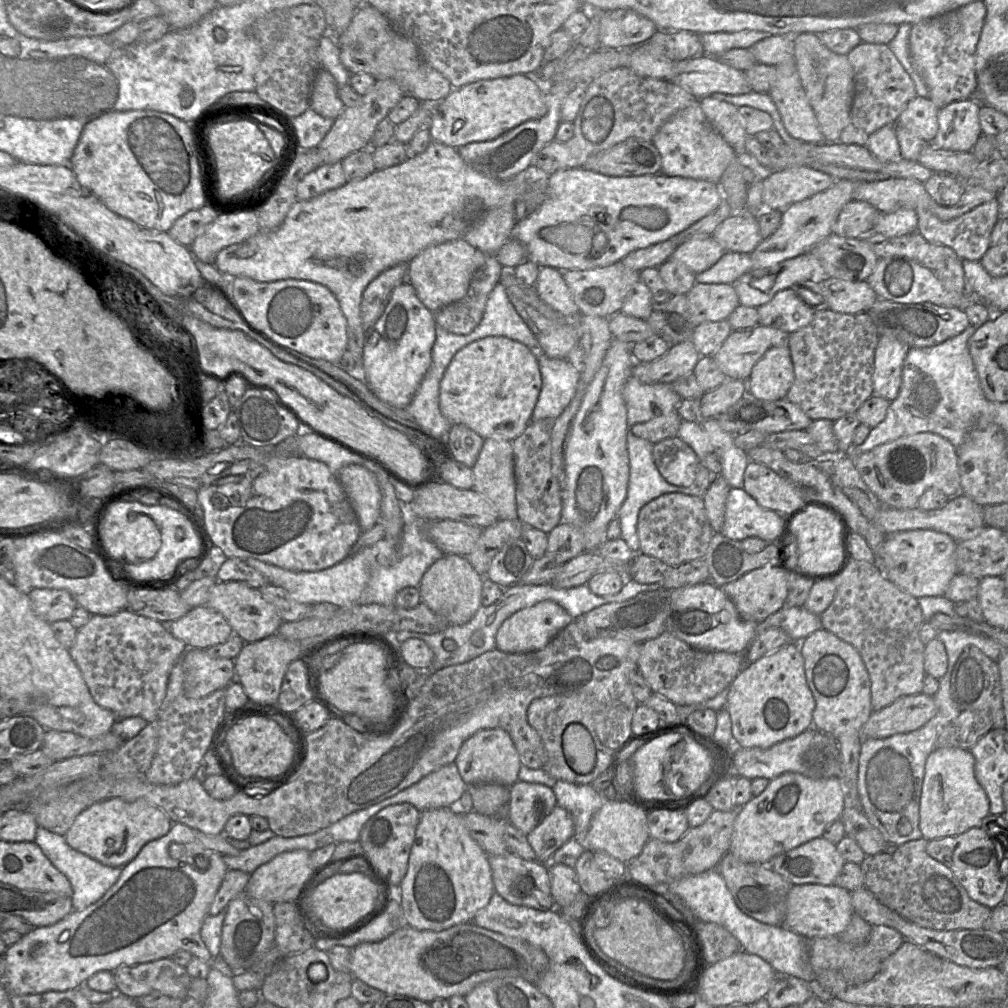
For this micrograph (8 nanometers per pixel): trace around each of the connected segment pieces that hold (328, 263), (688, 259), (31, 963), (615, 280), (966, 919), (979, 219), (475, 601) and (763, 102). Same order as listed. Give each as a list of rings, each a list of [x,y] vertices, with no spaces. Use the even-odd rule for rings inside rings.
[[[432,140],[423,153],[410,154],[398,165],[375,170],[364,178],[348,181],[342,187],[310,200],[296,200],[279,227],[269,232],[259,231],[240,243],[223,248],[213,264],[229,278],[245,276],[258,282],[297,279],[327,287],[337,298],[347,319],[348,350],[359,370],[366,340],[361,303],[368,284],[386,269],[408,263],[431,245],[463,238],[489,210],[515,204],[533,189],[540,193],[546,191],[544,177],[524,172],[506,181],[495,180],[466,164],[457,149]]]
[[[711,235],[678,245],[669,259],[682,263],[698,274],[711,268],[725,253],[725,249]]]
[[[172,823],[166,835],[145,844],[138,855],[122,868],[118,880],[98,901],[82,911],[73,910],[53,925],[34,927],[17,943],[9,946],[4,954],[6,969],[3,977],[9,994],[31,995],[79,988],[99,971],[114,972],[121,966],[170,958],[180,950],[211,963],[213,957],[201,938],[200,930],[229,869],[223,861],[224,855],[212,849],[206,848],[203,854],[194,857],[196,864],[193,865],[170,856],[170,844],[187,844],[195,839],[194,829],[182,823]],[[203,857],[208,860],[207,868],[202,867],[204,863],[199,863]]]
[[[621,261],[610,266],[585,271],[561,271],[572,292],[573,299],[582,315],[595,315],[605,318],[621,312],[625,299],[634,285],[640,280],[640,272],[625,267]]]
[[[921,838],[898,846],[893,854],[866,856],[860,864],[864,887],[880,903],[919,926],[945,931],[982,929],[991,909],[972,900],[952,871],[927,854],[928,842]]]
[[[995,198],[987,201],[949,221],[942,221],[931,211],[916,208],[917,232],[928,242],[947,246],[954,250],[961,260],[979,261],[991,246],[990,236],[997,220],[999,219],[999,202]]]
[[[446,554],[427,569],[418,589],[421,602],[434,613],[444,618],[449,625],[462,625],[469,622],[482,606],[483,581],[484,577],[476,572],[465,556]]]
[[[749,92],[741,95],[729,95],[723,93],[713,93],[711,97],[731,103],[737,108],[749,106],[768,113],[773,120],[773,129],[775,129],[785,144],[800,144],[802,141],[790,136],[784,128],[778,109],[768,93]]]

